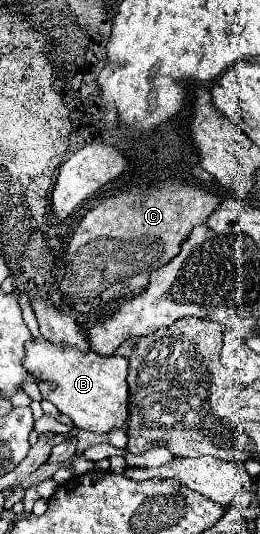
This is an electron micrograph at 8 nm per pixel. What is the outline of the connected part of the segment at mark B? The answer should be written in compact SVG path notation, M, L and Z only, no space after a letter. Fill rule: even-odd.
M34 339L26 347L24 365L42 379L42 383L38 383L42 395L52 401L60 413L70 415L78 429L98 435L108 435L112 429L128 429L128 361L124 357L100 357L98 353L84 357L70 347L62 349L46 339ZM50 383L56 383L56 387L50 387Z

